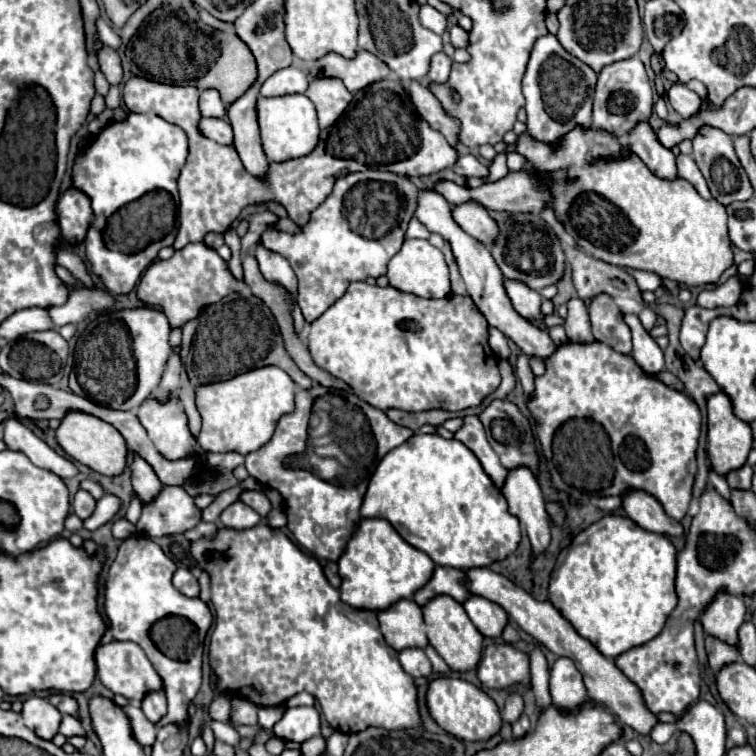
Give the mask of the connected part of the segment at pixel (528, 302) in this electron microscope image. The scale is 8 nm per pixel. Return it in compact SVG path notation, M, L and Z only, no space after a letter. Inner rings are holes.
M504 279L504 289L508 293L508 299L512 301L514 309L528 321L534 319L542 319L540 315L540 303L542 297L538 291L530 289L526 283L518 281L518 279Z

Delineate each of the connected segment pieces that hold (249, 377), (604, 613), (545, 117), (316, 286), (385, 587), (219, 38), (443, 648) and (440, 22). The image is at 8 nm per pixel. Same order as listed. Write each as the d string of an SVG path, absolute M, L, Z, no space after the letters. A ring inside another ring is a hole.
M258 367L228 381L202 385L196 395L196 407L202 415L200 447L208 453L236 451L248 455L266 445L278 419L294 411L296 383L280 367Z
M604 515L598 523L580 531L572 539L566 555L564 551L558 555L550 577L550 601L584 639L588 639L604 657L614 659L632 647L652 641L662 631L668 615L676 607L674 575L676 549L668 537L644 531L628 517Z
M546 33L538 37L534 49L530 53L530 61L526 67L526 75L522 79L522 91L526 97L526 113L528 113L528 133L544 143L556 143L560 135L568 133L572 127L582 125L588 127L592 123L592 87L596 85L596 73L570 55L556 35Z
M348 173L336 179L332 193L312 211L310 221L298 233L278 233L276 229L262 233L262 245L282 255L298 277L298 305L306 323L318 319L344 295L348 283L386 273L386 263L400 251L408 221L416 209L416 191L418 187L396 173ZM346 195L350 195L350 209L346 207Z
M360 519L348 545L338 559L338 575L342 577L342 601L350 607L380 611L396 599L410 599L416 587L428 581L434 571L434 561L416 547L408 545L388 521Z
M158 9L144 21L144 25L140 27L140 31L136 33L136 37L132 41L132 53L134 53L136 65L142 67L150 79L156 79L162 83L172 83L172 85L194 85L200 91L202 89L218 89L224 105L230 105L236 99L240 99L258 79L256 59L254 59L252 51L248 49L248 45L234 31L212 31L212 29L208 31L208 25L176 19L176 15L172 15L168 9ZM174 27L184 27L184 31L182 31L184 41L182 39L176 41L178 29L174 29Z
M436 595L434 599L430 599L424 607L424 623L426 623L426 631L428 631L428 641L430 645L438 651L438 655L456 671L468 671L474 669L476 663L480 661L480 653L482 653L482 641L484 637L480 635L480 631L474 627L474 623L470 621L470 617L466 615L464 607L452 599L450 595Z
M432 5L420 7L420 21L424 27L428 27L430 31L434 31L438 35L442 35L446 31L446 15L436 11Z

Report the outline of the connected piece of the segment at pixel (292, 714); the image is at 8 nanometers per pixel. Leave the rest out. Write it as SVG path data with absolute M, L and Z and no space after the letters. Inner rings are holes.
M294 707L284 713L284 717L274 725L274 735L304 743L312 737L320 737L320 711L316 707Z

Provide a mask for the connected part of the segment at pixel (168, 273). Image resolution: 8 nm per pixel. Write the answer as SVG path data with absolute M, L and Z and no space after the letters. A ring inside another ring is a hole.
M190 243L188 247L176 251L172 259L154 261L148 271L144 271L136 293L146 305L160 307L172 327L182 327L186 321L198 317L204 307L218 303L224 295L240 287L244 287L244 283L232 277L228 263L214 249L204 243Z

